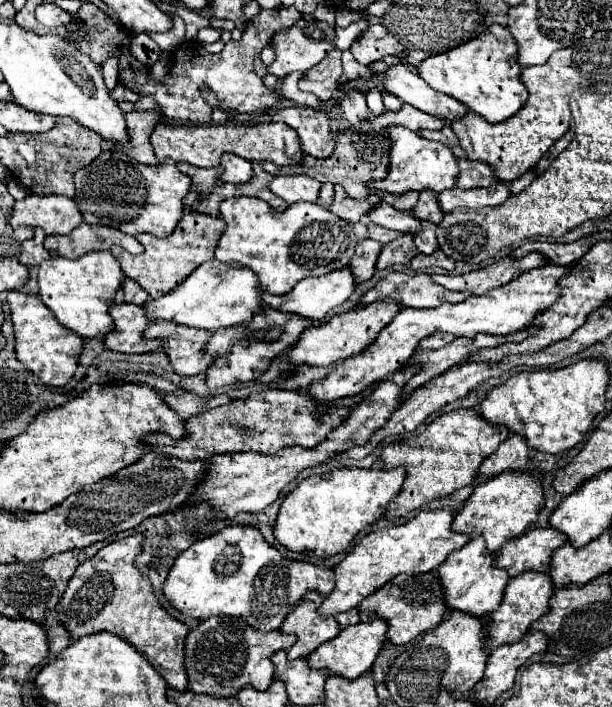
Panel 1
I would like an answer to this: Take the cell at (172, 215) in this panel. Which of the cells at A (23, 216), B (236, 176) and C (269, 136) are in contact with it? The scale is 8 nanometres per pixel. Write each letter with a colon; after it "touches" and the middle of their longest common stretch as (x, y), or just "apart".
A: touches (78, 209)
B: apart
C: touches (169, 160)

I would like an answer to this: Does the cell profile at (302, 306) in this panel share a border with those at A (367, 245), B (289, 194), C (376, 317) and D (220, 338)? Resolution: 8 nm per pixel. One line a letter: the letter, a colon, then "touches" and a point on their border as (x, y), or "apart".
A: touches (352, 275)
B: apart
C: touches (327, 317)
D: touches (289, 313)

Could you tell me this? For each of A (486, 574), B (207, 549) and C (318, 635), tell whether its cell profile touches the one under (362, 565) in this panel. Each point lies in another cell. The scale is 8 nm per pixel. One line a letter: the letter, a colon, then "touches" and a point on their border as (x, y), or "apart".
A: touches (452, 552)
B: touches (334, 583)
C: touches (325, 616)

